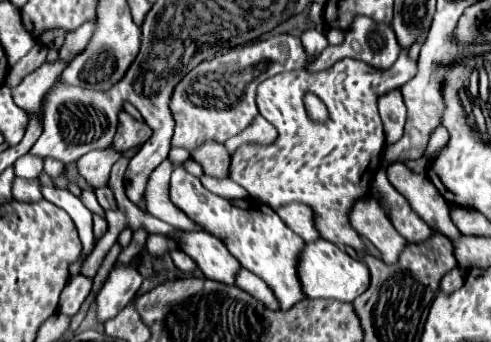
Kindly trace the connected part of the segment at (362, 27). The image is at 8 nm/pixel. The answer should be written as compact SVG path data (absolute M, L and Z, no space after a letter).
M356 17L356 21L352 23L352 29L346 31L346 41L338 47L332 47L328 45L314 61L312 65L308 65L308 73L318 73L318 71L324 71L328 67L332 67L338 59L344 59L344 57L352 57L352 59L360 59L376 69L388 69L400 55L400 45L392 33L392 27L384 27L384 25L376 25L374 21L370 21L368 17Z

